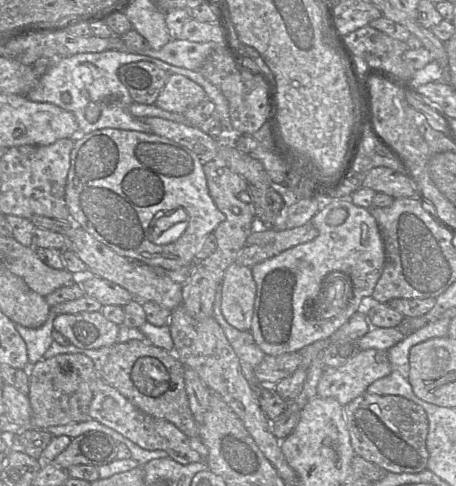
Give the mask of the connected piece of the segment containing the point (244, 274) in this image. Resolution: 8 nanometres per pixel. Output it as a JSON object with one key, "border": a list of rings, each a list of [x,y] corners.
{"border":[[[231,264],[221,282],[221,310],[226,321],[239,331],[251,331],[257,287],[252,268]]]}

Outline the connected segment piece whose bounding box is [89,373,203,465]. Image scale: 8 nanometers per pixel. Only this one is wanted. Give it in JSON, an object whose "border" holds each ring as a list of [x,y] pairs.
{"border":[[[99,375],[91,382],[93,398],[89,406],[91,419],[115,430],[125,438],[147,450],[163,450],[176,462],[186,465],[199,462],[203,457],[193,450],[187,437],[173,423],[155,418],[135,407],[117,389],[108,385]]]}

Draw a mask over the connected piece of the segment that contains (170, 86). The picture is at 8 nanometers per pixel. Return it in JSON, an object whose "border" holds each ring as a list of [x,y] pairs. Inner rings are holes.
{"border":[[[170,74],[155,104],[166,111],[185,113],[206,98],[204,89],[181,74]]]}

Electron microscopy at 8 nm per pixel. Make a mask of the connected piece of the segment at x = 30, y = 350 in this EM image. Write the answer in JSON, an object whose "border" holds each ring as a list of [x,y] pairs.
{"border":[[[51,310],[45,323],[36,329],[15,324],[16,330],[26,343],[29,365],[43,359],[44,353],[54,341],[52,331],[54,330],[53,322],[56,316],[57,314]]]}

